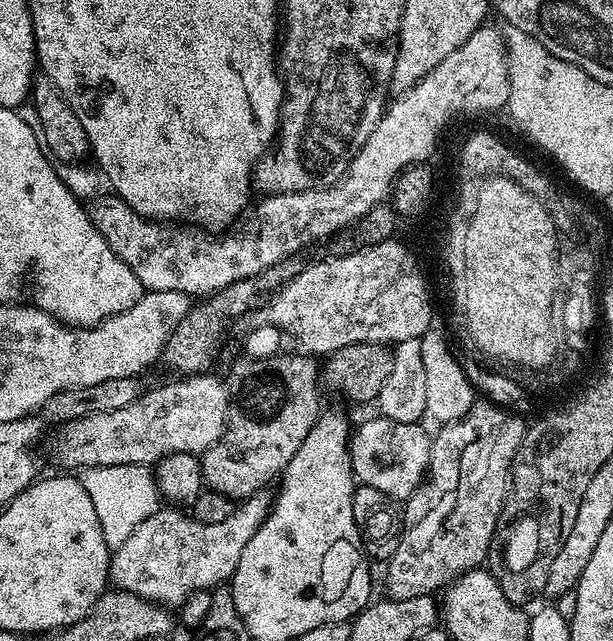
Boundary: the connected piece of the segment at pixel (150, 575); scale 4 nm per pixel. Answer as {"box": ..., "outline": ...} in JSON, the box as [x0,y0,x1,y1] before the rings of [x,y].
{"box":[110,490,274,606],"outline":[[[261,490],[239,501],[226,522],[215,526],[198,522],[172,506],[164,506],[146,517],[110,556],[110,580],[119,591],[133,592],[143,600],[165,606],[180,606],[196,589],[215,589],[231,581],[246,542],[272,511],[274,496]]]}

